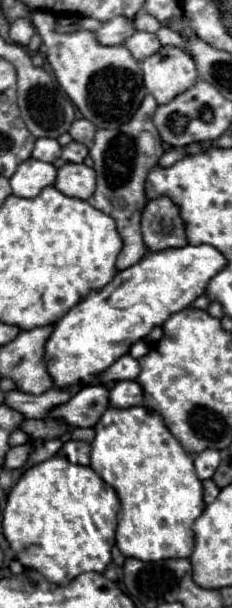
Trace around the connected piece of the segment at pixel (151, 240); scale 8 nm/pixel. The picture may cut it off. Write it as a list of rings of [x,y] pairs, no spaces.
[[[168,195],[148,201],[142,213],[142,235],[144,243],[152,251],[162,251],[188,243],[180,209]]]

